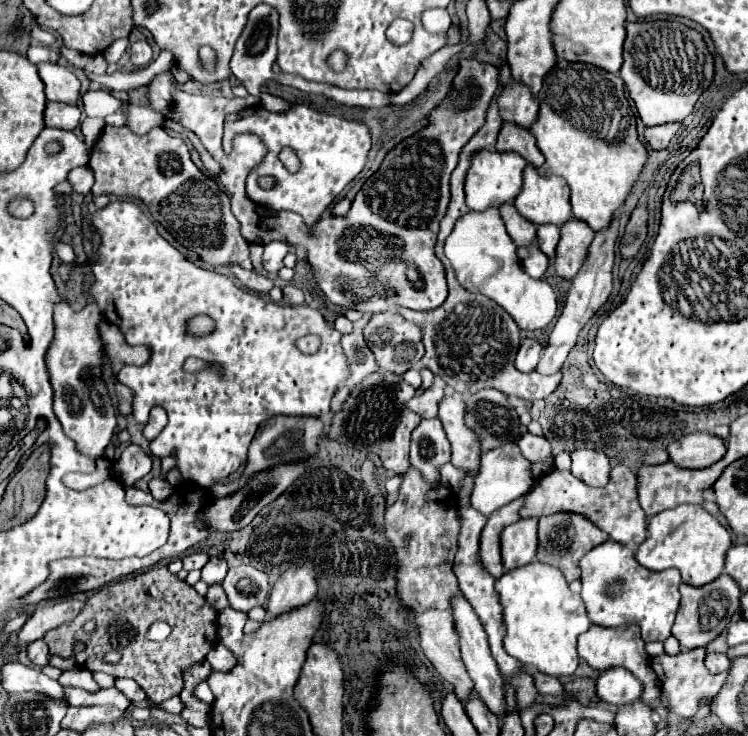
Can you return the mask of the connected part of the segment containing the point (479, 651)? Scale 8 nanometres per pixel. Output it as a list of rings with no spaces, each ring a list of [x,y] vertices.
[[[463,594],[455,596],[455,600],[453,600],[453,618],[455,618],[457,634],[459,634],[461,656],[463,656],[463,662],[467,666],[471,680],[475,682],[475,690],[479,692],[479,698],[483,702],[487,702],[487,708],[495,716],[499,716],[499,720],[503,720],[503,678],[499,676],[499,668],[495,668],[495,660],[493,660],[489,644],[487,644],[487,634],[483,632],[483,624],[475,616],[475,610],[471,608],[471,604],[465,600]]]

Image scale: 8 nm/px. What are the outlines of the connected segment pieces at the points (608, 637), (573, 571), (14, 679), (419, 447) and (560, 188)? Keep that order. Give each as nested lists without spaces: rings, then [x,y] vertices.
[[[591,626],[587,630],[587,634],[579,636],[577,642],[577,652],[579,656],[593,668],[593,670],[609,670],[609,668],[617,668],[623,666],[627,668],[631,674],[635,674],[643,686],[645,686],[645,702],[653,706],[655,712],[659,712],[661,720],[667,720],[669,712],[665,708],[659,706],[659,696],[661,696],[661,688],[659,688],[659,680],[649,664],[649,654],[645,652],[645,642],[641,640],[639,634],[639,626],[619,626],[619,628],[603,628],[603,626]]]
[[[553,514],[539,520],[539,552],[535,556],[537,562],[545,562],[551,566],[557,566],[567,582],[573,582],[581,576],[579,560],[593,550],[595,546],[609,540],[605,532],[601,532],[593,522],[589,522],[585,516],[579,514]]]
[[[5,664],[3,672],[3,688],[7,692],[41,692],[45,696],[53,696],[53,700],[65,702],[65,690],[57,680],[47,678],[39,668],[23,666],[23,664]]]
[[[423,420],[411,432],[411,466],[421,470],[423,478],[435,486],[439,484],[439,466],[449,462],[451,448],[443,432],[441,420]]]
[[[535,166],[525,168],[523,188],[513,204],[517,212],[535,226],[563,226],[567,220],[571,220],[567,182],[559,176],[539,176]]]

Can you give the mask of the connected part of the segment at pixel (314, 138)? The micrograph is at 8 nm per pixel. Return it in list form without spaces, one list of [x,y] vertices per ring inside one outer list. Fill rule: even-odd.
[[[293,104],[293,108],[281,114],[269,112],[261,106],[249,108],[239,114],[229,114],[225,118],[223,132],[225,154],[231,152],[231,138],[239,132],[255,132],[268,148],[265,160],[247,176],[247,196],[261,206],[273,210],[291,210],[299,214],[309,230],[315,228],[325,208],[328,208],[343,192],[343,188],[365,168],[367,152],[371,148],[371,136],[365,124],[317,112],[307,104]],[[239,122],[245,122],[245,128],[239,128]],[[285,146],[291,146],[301,160],[301,168],[297,174],[289,174],[287,168],[279,162],[278,155]],[[261,176],[271,176],[275,180],[275,186],[269,190],[261,188]]]

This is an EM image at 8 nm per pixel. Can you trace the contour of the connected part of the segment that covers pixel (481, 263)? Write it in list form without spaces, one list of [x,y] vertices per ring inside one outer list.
[[[487,208],[483,212],[471,210],[461,216],[445,240],[445,256],[453,264],[457,280],[465,290],[495,300],[511,314],[521,330],[541,330],[555,318],[557,296],[553,288],[545,280],[531,278],[523,272],[517,246],[507,236],[497,208]]]

